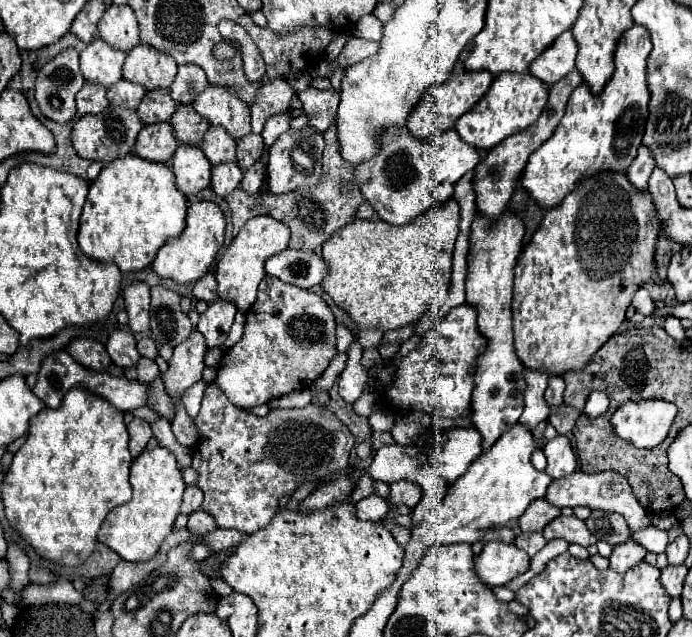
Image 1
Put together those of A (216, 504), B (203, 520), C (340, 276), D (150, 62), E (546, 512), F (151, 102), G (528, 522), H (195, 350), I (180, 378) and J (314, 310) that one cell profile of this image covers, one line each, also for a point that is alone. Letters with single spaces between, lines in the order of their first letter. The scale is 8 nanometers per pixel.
A
B
C
D
E G
F
H I
J

